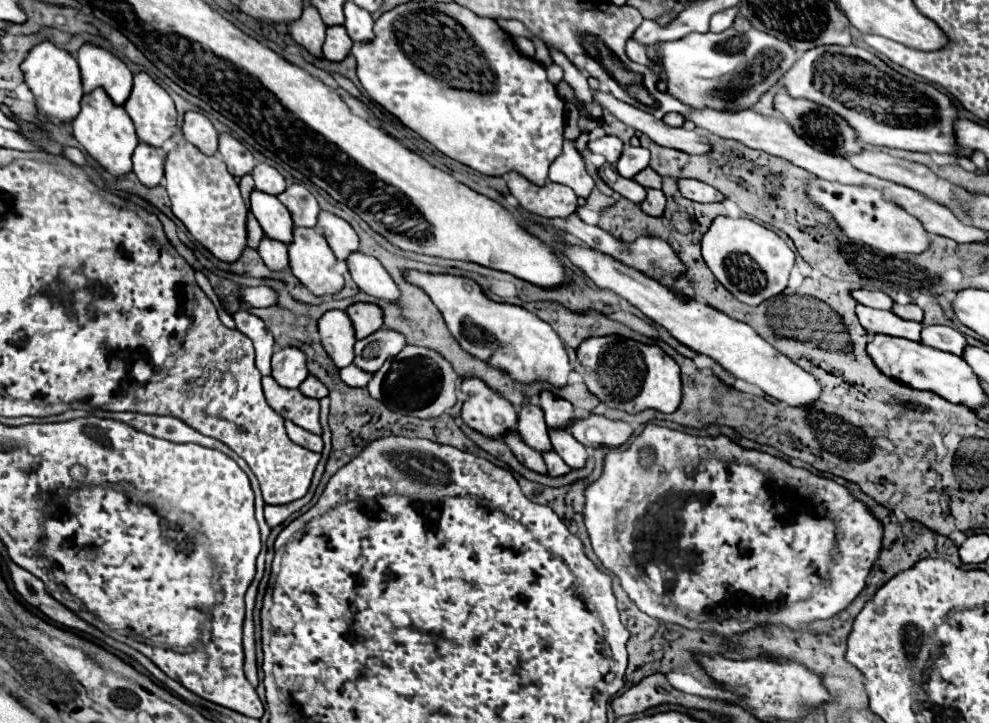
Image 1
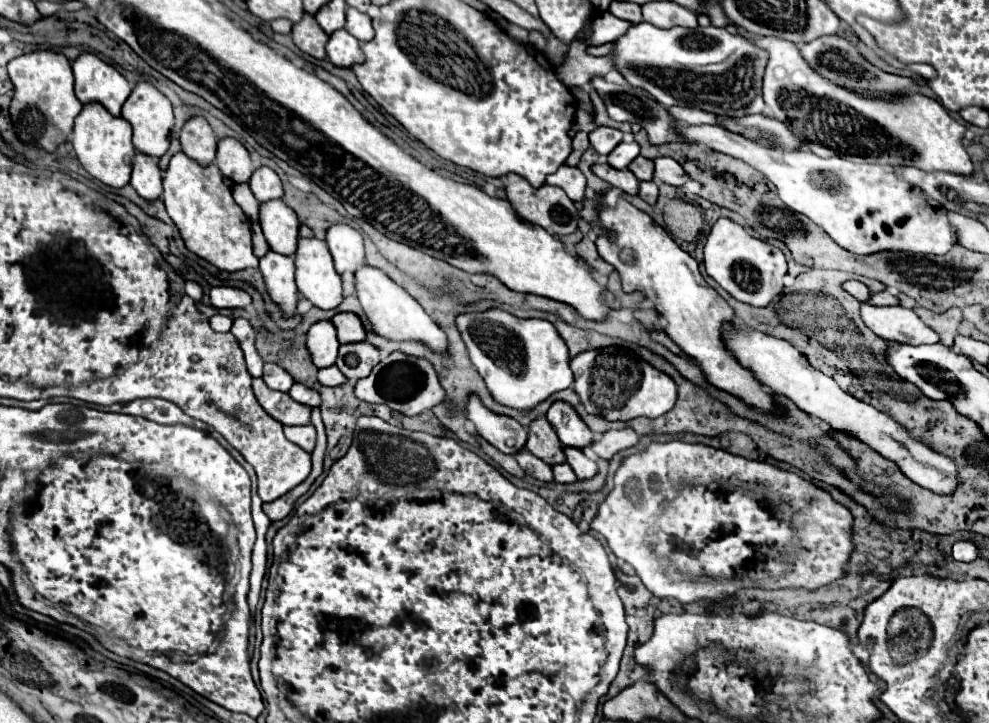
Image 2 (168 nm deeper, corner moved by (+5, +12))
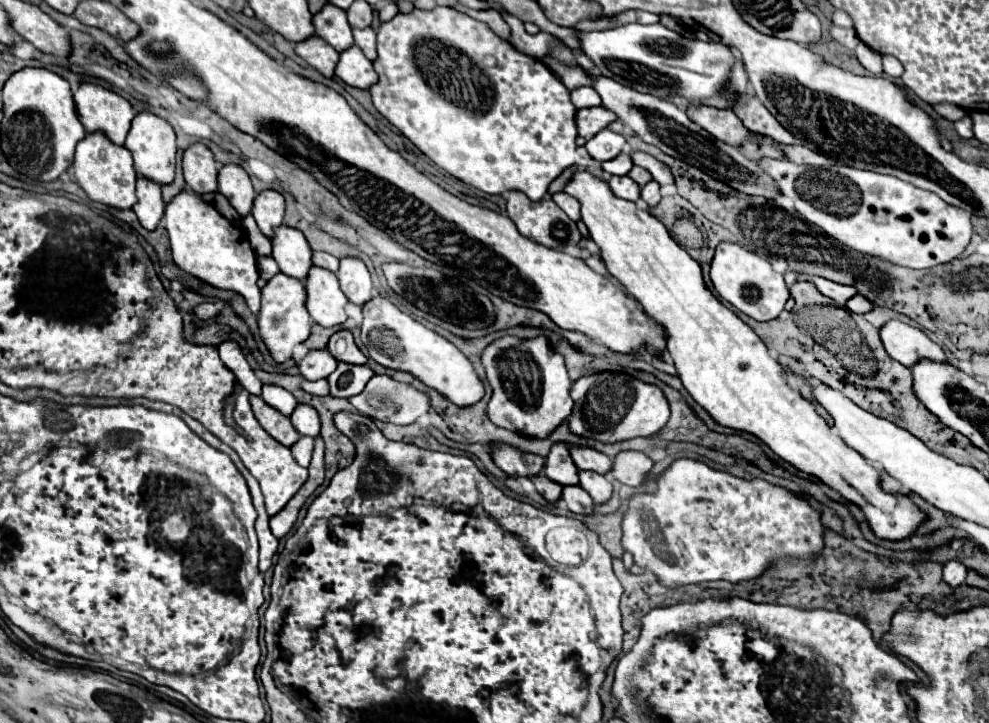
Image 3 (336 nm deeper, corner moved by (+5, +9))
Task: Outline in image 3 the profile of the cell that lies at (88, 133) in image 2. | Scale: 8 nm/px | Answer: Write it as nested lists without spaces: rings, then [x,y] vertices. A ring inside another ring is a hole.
[[[86,135],[74,155],[74,171],[76,181],[84,189],[90,201],[104,203],[108,207],[116,209],[132,209],[136,203],[134,187],[136,187],[136,171],[132,167],[132,155],[128,155],[126,147],[116,147],[114,143],[108,143],[104,135]]]

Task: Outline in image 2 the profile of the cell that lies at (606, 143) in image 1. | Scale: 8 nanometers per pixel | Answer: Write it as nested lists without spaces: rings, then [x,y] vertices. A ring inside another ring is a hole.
[[[598,126],[590,132],[590,144],[598,154],[610,154],[618,144],[622,142],[622,132],[608,128],[608,126]]]

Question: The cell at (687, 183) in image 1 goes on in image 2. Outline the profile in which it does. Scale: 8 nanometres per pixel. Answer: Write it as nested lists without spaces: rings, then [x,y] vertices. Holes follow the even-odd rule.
[[[656,158],[654,160],[656,170],[654,170],[654,178],[670,184],[670,186],[684,186],[686,182],[690,182],[690,178],[686,176],[684,168],[680,168],[680,164],[674,158]]]

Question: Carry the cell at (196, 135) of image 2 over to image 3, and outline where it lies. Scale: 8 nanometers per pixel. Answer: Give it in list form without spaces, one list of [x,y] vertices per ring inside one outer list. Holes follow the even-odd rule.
[[[202,143],[190,145],[184,151],[182,169],[184,169],[186,187],[190,191],[204,195],[204,193],[214,193],[218,189],[218,183],[216,183],[218,163],[214,161],[214,155],[206,145]]]

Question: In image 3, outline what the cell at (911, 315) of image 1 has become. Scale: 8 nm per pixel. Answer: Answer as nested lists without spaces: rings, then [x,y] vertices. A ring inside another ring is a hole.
[[[862,295],[850,297],[850,301],[846,303],[846,307],[848,307],[852,313],[868,313],[868,311],[872,309],[872,305],[868,303],[868,299],[864,299]]]

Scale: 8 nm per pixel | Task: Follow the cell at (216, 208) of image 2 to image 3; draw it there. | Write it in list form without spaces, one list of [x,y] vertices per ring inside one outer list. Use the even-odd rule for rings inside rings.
[[[188,189],[176,195],[170,205],[166,205],[162,223],[170,237],[172,259],[184,273],[208,283],[210,287],[240,293],[254,315],[260,311],[260,289],[256,285],[260,275],[256,253],[252,251],[242,227],[232,225],[212,207],[212,203],[202,201],[200,195]]]

